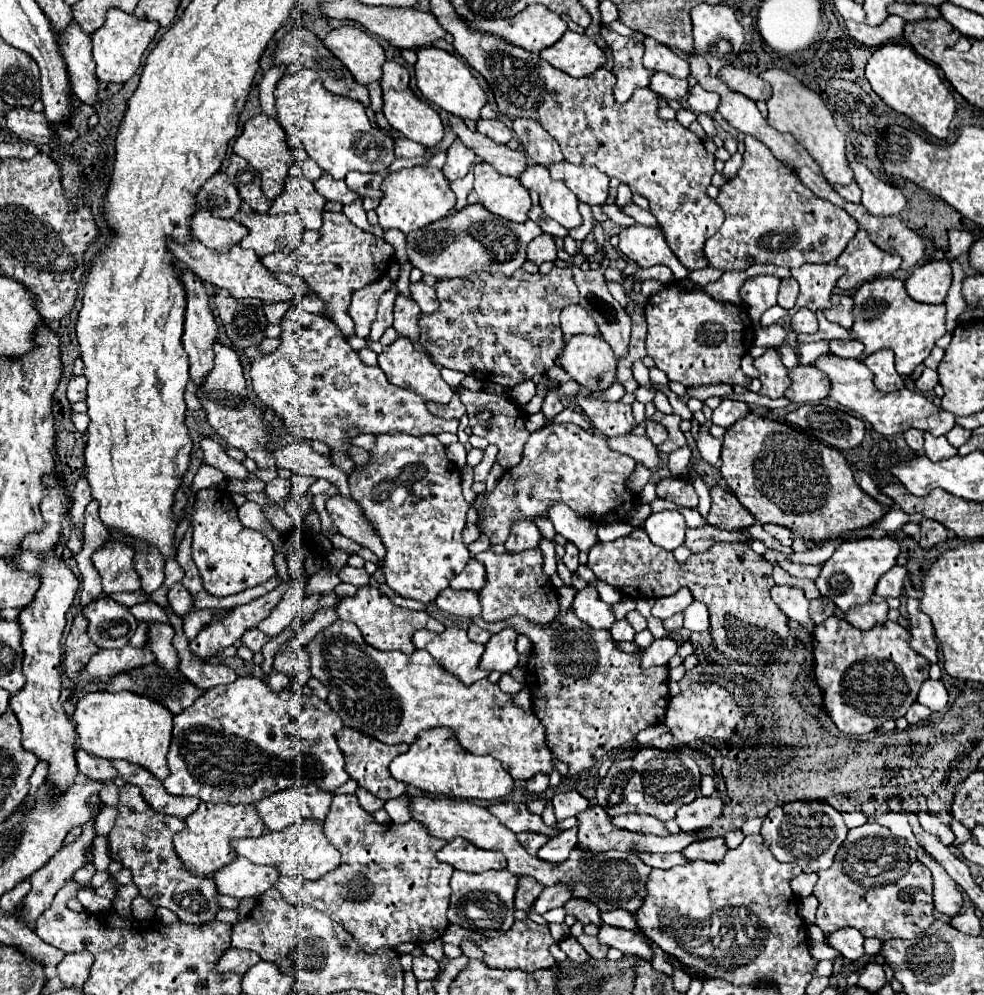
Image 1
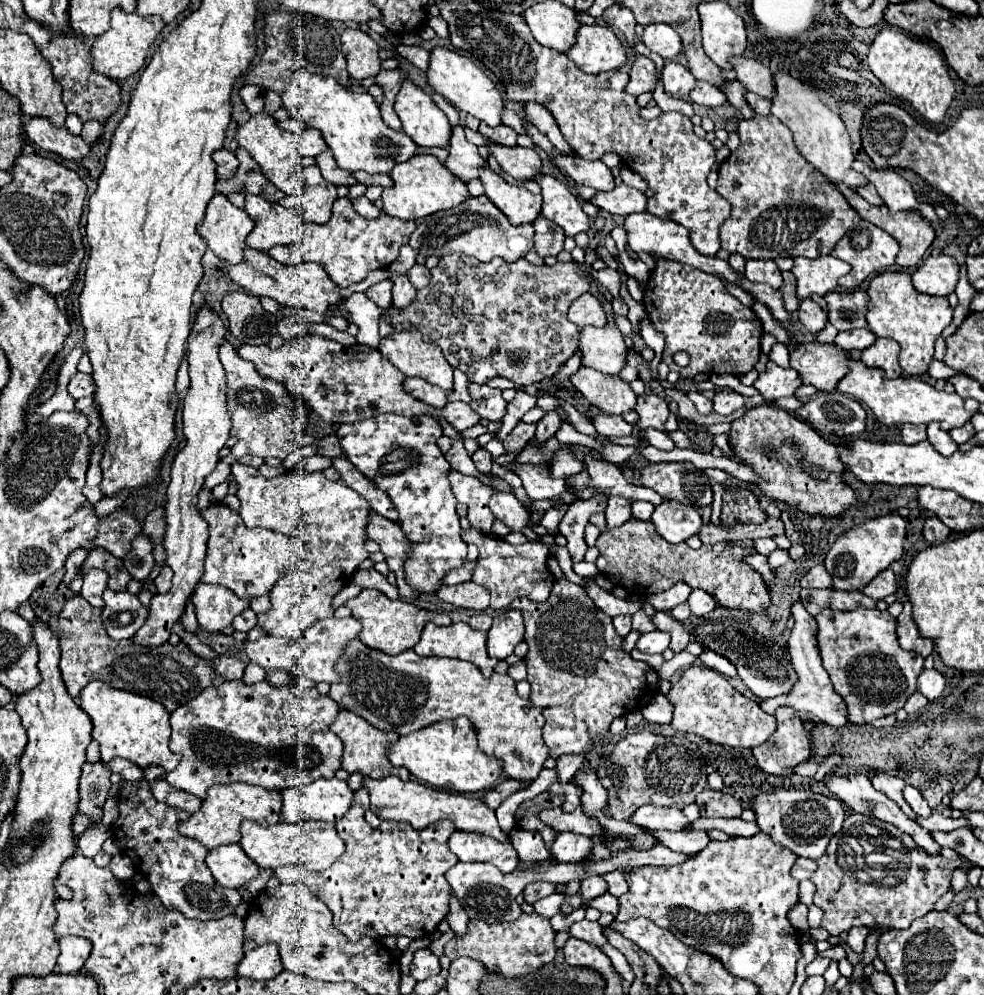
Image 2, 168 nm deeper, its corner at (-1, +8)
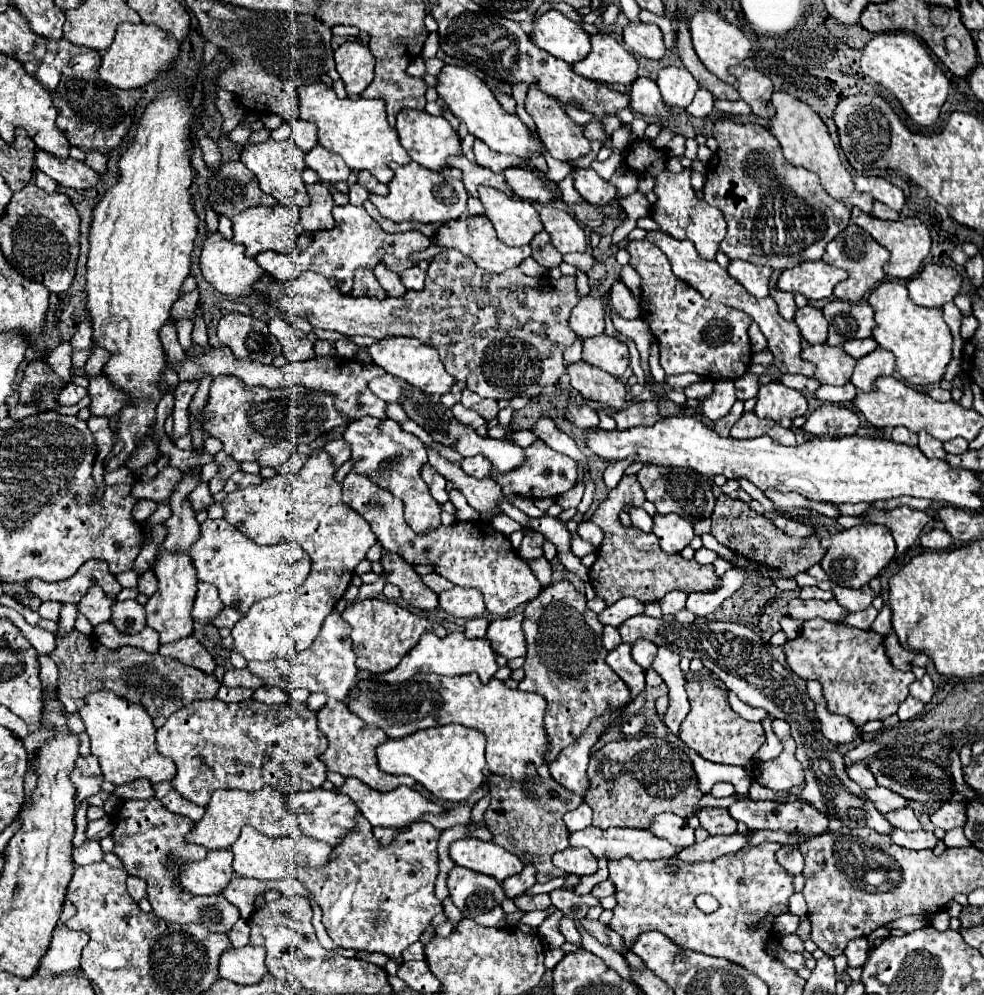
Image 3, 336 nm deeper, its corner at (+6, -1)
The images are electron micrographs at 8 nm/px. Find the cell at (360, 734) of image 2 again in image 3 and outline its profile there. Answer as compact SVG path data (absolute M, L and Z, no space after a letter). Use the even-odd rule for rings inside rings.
M329 698L327 704L317 712L317 718L319 718L319 730L327 736L329 740L329 748L325 750L323 754L323 762L327 766L329 772L337 772L345 778L353 776L361 782L365 782L369 788L373 790L381 790L381 792L387 792L387 790L393 790L395 786L399 784L405 784L405 786L413 786L413 778L405 778L405 776L389 776L385 772L381 772L377 768L377 758L375 758L375 748L379 744L383 744L387 740L385 732L383 730L377 730L375 726L369 726L365 724L361 718L357 718L347 706L345 702L339 702L339 700L333 700Z

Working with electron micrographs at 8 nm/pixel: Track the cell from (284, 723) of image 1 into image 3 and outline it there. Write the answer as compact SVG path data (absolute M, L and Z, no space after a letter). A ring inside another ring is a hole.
M217 698L213 700L195 700L191 702L189 706L185 706L183 710L177 710L175 714L171 714L167 718L167 722L157 730L157 750L163 754L163 756L169 756L175 766L177 766L177 774L175 778L171 780L173 782L173 788L189 802L197 804L197 806L207 806L213 790L217 788L237 788L237 790L247 790L247 792L255 792L255 790L261 790L263 786L273 786L275 790L279 790L281 794L295 794L295 792L301 792L301 790L313 790L313 788L319 788L325 780L327 780L327 768L325 764L321 762L321 754L325 752L327 748L327 738L321 734L319 726L317 726L317 714L313 710L307 708L305 702L285 702L281 706L267 706L263 702L257 702L255 698L249 698L249 700L243 700L243 702L237 702L237 704L229 704L229 702L221 702Z

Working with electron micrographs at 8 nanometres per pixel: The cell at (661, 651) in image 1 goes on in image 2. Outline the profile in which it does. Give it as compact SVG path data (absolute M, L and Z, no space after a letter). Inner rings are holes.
M650 631L640 635L636 647L644 653L662 653L670 643L670 635L664 631Z

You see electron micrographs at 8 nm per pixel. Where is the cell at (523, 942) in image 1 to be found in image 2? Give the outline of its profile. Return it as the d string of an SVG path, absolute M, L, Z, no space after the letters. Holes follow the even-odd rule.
M522 913L516 921L512 923L492 923L488 925L486 921L480 921L480 919L470 919L468 921L468 931L462 935L462 937L454 937L450 939L446 945L444 945L444 955L450 957L452 961L458 959L458 957L470 957L470 959L476 959L480 961L490 973L496 973L496 975L502 975L506 979L518 979L518 977L526 977L526 975L532 975L534 971L542 969L544 965L548 965L554 955L556 955L556 943L554 943L554 929L550 925L550 921L546 917L540 917L536 913L532 915L526 915Z

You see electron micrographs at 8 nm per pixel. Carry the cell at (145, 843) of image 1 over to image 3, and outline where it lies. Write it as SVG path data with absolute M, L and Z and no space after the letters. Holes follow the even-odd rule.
M155 798L149 800L123 800L121 806L111 814L115 830L111 834L115 842L115 854L123 860L123 868L129 876L143 878L147 882L147 898L157 918L171 924L203 924L211 932L229 932L239 920L239 908L233 906L225 896L197 896L183 892L177 878L179 870L187 862L199 862L207 856L203 846L187 844L183 836L193 828L193 820L169 812Z

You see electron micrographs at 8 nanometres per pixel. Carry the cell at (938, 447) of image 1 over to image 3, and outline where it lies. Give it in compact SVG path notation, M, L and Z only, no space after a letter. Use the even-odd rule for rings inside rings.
M919 432L919 448L927 458L945 458L947 452L943 450L943 442L929 438L929 434Z

